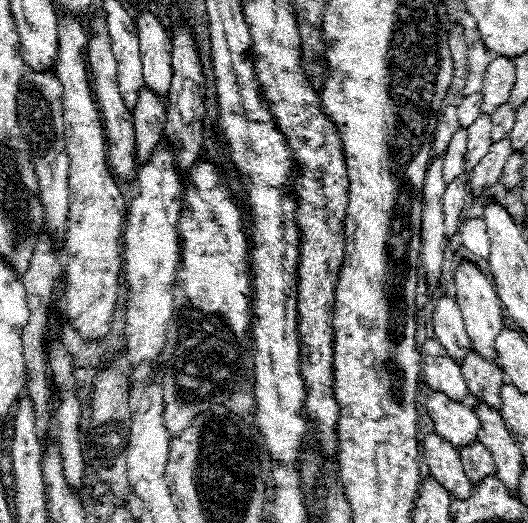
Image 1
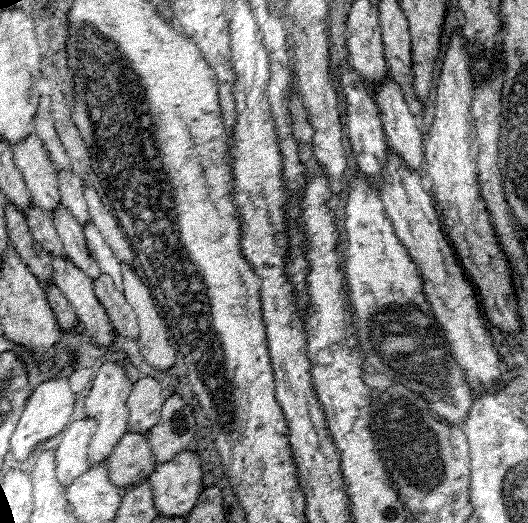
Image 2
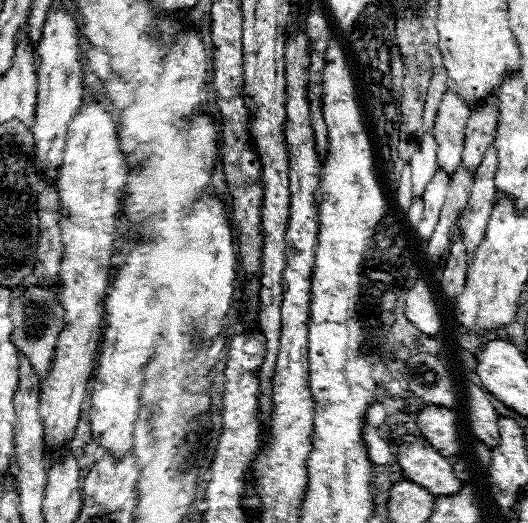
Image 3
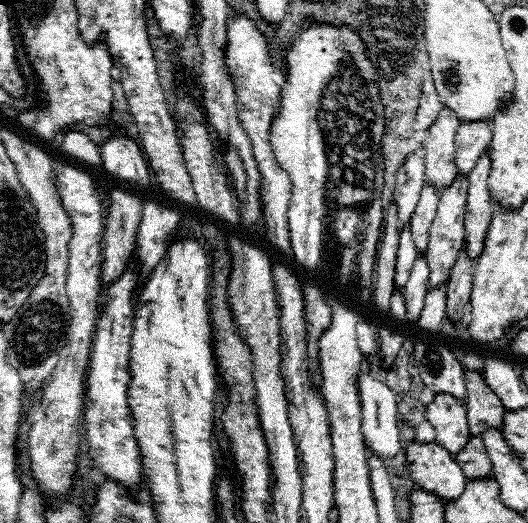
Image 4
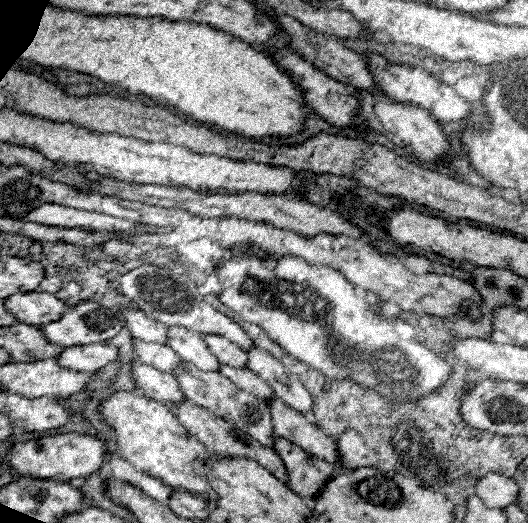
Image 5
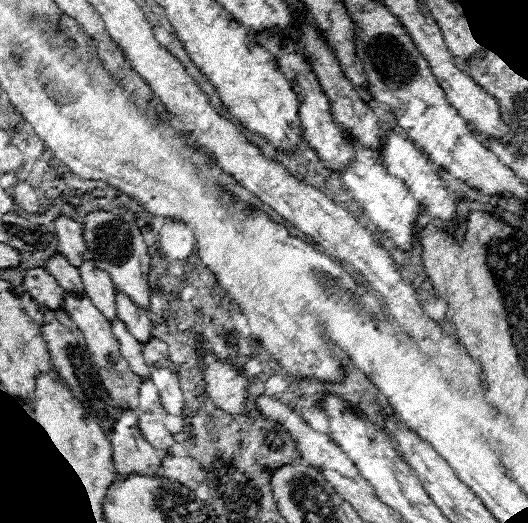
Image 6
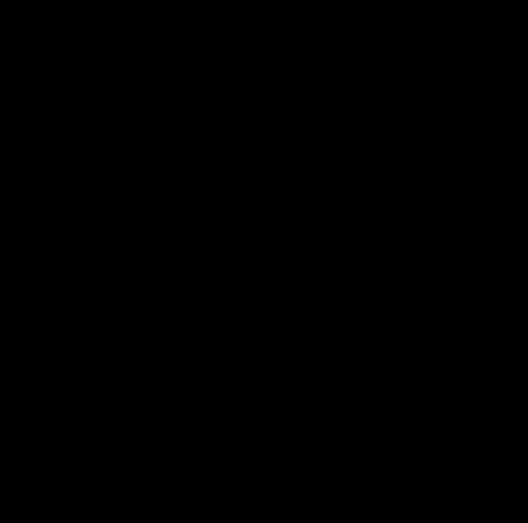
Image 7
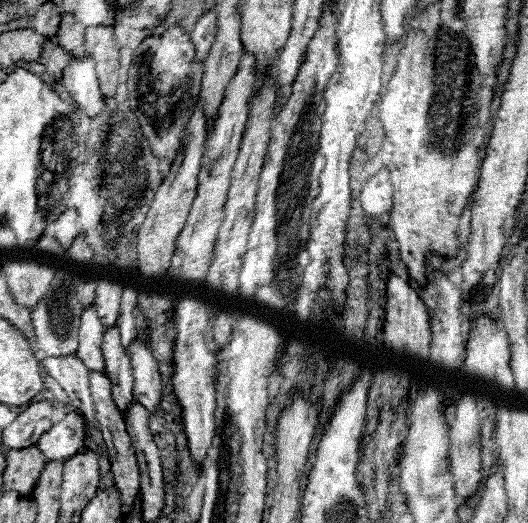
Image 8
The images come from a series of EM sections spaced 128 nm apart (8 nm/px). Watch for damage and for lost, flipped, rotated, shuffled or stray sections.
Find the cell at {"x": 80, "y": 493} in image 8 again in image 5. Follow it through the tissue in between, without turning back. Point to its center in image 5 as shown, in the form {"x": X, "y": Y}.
{"x": 33, "y": 308}

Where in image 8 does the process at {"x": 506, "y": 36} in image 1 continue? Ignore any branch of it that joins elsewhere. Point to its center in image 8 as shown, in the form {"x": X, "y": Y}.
{"x": 31, "y": 146}

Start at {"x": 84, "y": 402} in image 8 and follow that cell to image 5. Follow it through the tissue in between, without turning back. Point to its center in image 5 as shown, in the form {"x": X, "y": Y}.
{"x": 161, "y": 387}

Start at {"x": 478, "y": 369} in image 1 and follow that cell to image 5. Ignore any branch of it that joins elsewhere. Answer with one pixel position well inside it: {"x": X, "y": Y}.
{"x": 27, "y": 343}

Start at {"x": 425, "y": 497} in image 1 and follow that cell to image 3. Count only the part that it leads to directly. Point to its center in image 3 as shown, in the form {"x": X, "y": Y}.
{"x": 410, "y": 506}

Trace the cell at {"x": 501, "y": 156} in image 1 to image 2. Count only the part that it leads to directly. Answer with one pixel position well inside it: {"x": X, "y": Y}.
{"x": 74, "y": 285}

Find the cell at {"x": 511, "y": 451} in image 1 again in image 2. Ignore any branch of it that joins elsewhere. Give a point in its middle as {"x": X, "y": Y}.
{"x": 136, "y": 510}

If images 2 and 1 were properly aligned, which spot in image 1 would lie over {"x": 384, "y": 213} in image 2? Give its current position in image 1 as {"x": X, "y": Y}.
{"x": 185, "y": 232}

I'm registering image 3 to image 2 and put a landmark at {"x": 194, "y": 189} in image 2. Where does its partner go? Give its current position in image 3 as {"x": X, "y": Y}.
{"x": 360, "y": 143}

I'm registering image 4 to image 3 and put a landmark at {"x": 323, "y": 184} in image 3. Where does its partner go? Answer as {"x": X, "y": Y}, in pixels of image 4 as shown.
{"x": 283, "y": 204}

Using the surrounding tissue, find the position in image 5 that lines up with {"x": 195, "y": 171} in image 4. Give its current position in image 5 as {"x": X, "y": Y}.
{"x": 404, "y": 210}

